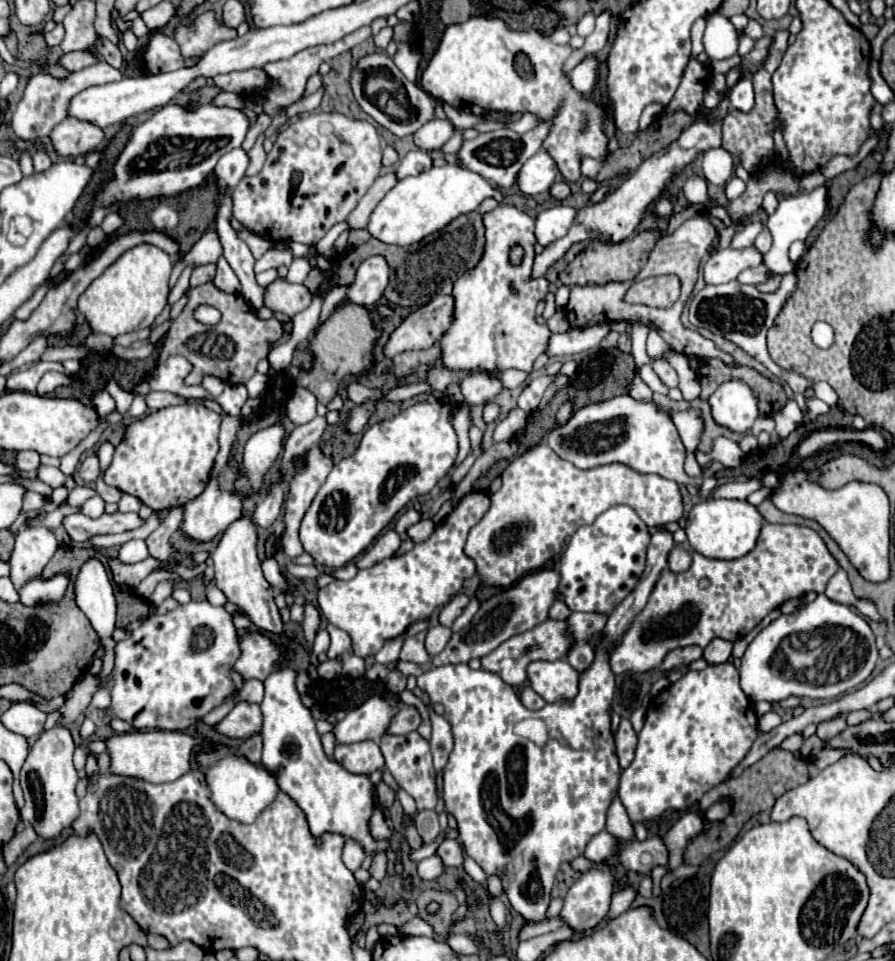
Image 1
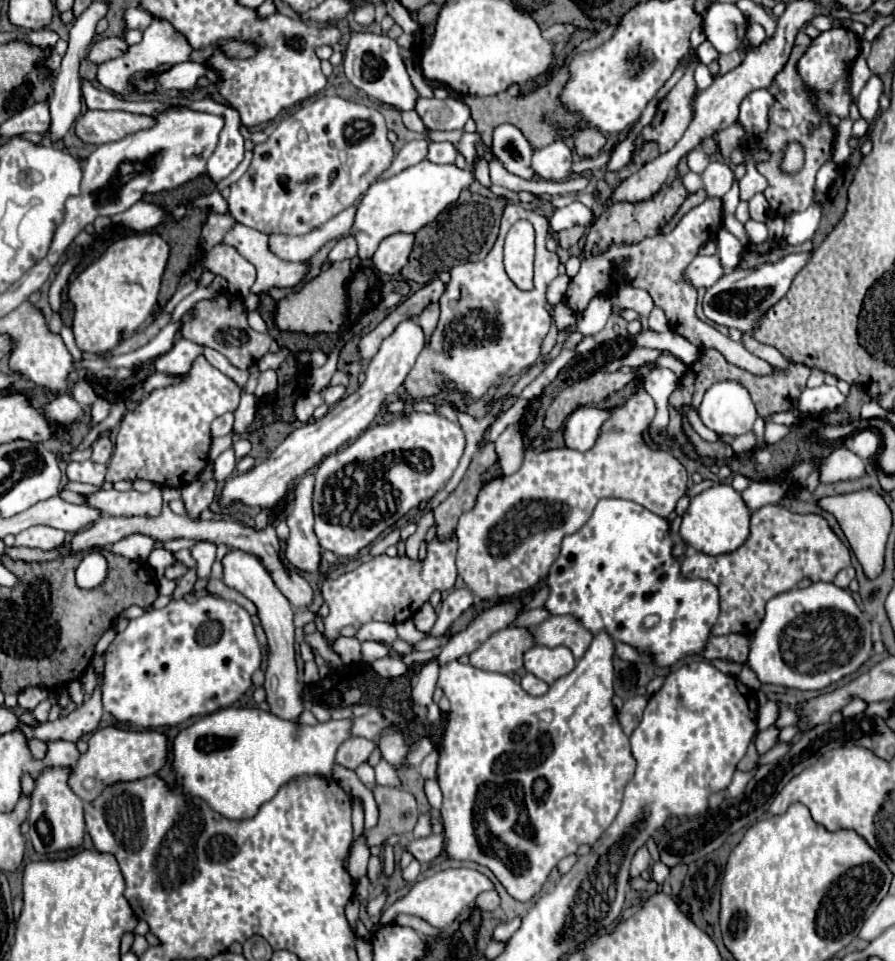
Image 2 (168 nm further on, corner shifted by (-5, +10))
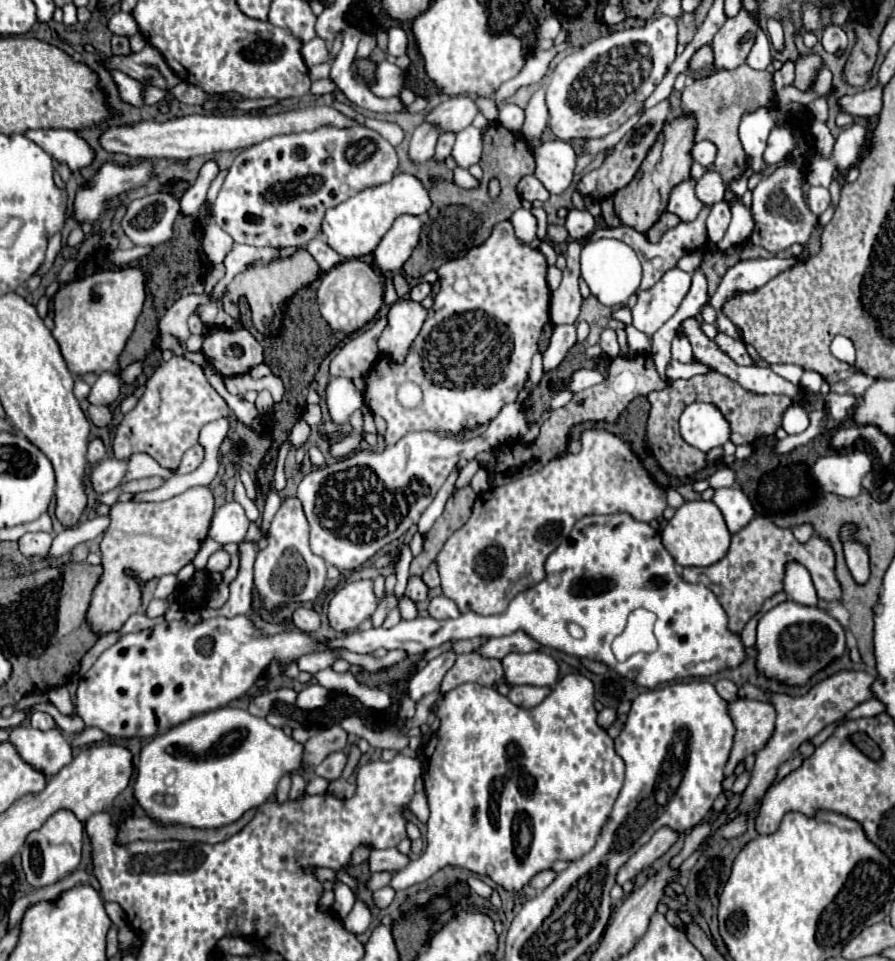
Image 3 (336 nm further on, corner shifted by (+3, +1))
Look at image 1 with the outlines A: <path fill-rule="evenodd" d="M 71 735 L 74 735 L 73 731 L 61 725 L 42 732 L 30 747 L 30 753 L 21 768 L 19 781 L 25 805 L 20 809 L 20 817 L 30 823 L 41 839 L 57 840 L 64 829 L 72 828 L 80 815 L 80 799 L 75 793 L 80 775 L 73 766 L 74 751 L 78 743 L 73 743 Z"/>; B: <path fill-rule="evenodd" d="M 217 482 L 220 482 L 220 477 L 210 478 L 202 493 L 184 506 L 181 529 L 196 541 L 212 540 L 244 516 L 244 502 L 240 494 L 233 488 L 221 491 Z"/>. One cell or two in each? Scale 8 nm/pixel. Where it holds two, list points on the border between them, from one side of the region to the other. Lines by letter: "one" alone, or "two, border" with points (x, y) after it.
A: one
B: one

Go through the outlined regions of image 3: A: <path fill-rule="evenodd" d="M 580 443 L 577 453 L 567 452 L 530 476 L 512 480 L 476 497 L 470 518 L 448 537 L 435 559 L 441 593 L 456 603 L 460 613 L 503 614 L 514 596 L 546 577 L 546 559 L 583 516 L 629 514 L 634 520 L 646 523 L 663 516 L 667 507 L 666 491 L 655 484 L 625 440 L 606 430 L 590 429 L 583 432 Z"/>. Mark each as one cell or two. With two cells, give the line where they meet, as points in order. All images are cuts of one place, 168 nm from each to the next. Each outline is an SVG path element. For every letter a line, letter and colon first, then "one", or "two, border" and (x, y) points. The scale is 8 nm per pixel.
A: one

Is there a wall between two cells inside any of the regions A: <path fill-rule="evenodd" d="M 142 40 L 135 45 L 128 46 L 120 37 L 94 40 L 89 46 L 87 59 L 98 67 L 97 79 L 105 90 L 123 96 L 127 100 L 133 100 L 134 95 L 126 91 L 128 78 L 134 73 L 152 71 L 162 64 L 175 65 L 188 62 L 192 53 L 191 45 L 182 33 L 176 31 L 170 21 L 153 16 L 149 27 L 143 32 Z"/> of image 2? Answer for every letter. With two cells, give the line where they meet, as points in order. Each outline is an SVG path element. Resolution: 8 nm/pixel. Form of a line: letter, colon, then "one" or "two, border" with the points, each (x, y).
A: two, border (128, 46), (121, 54), (97, 65)

